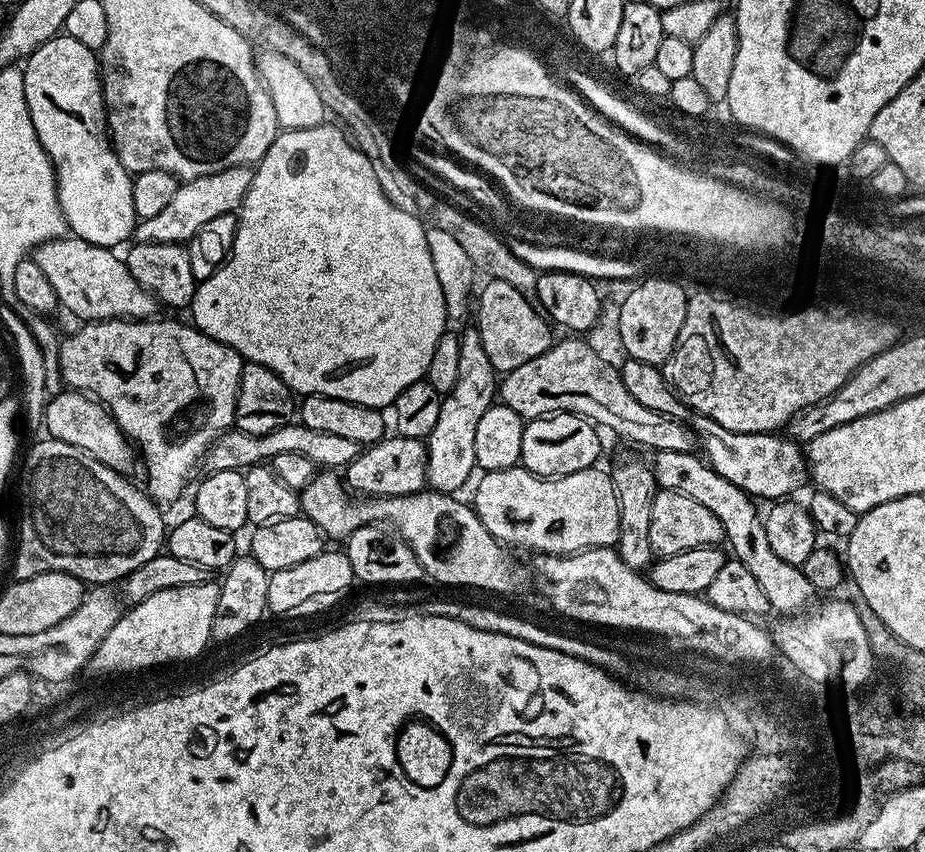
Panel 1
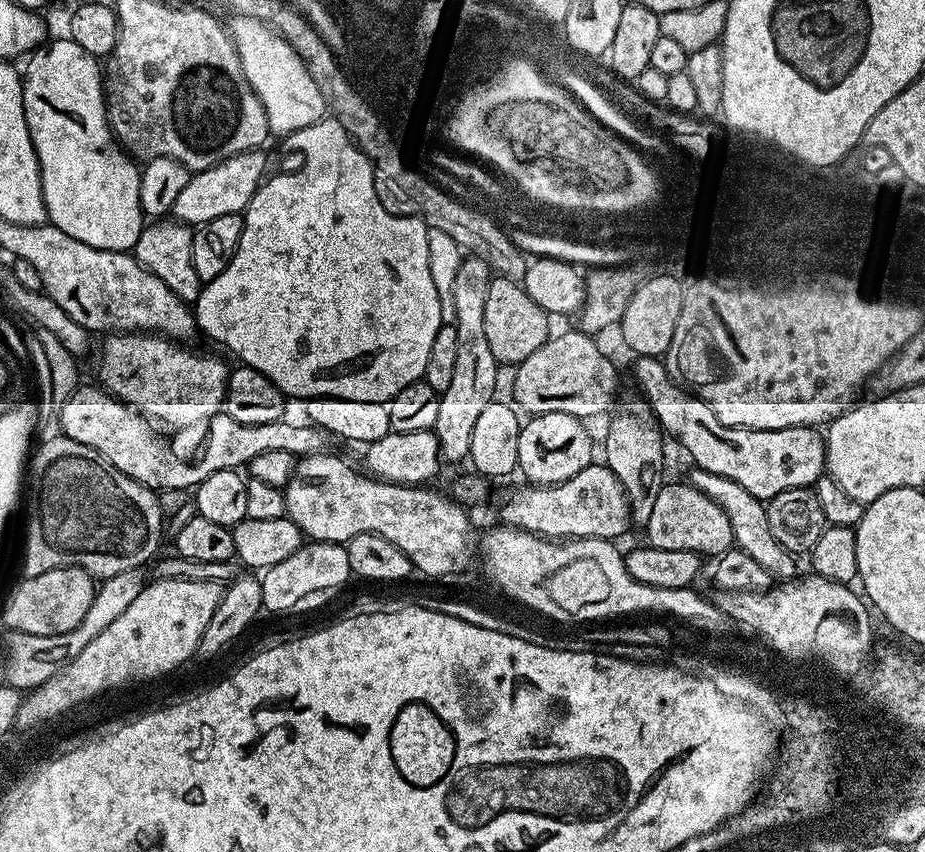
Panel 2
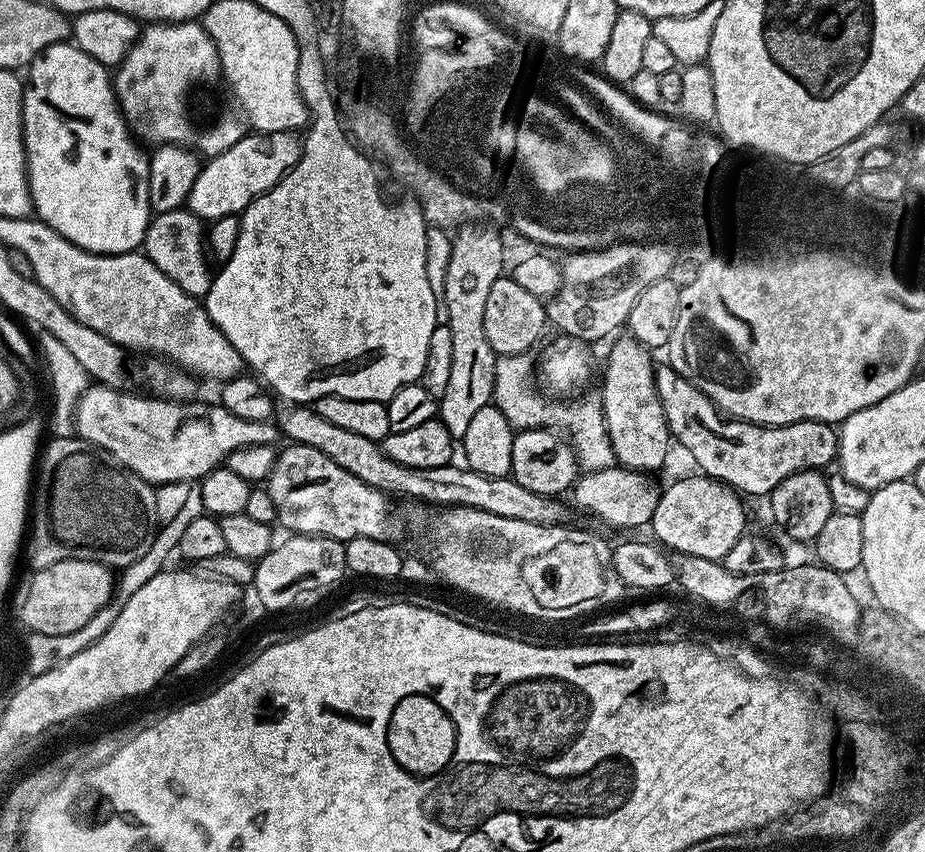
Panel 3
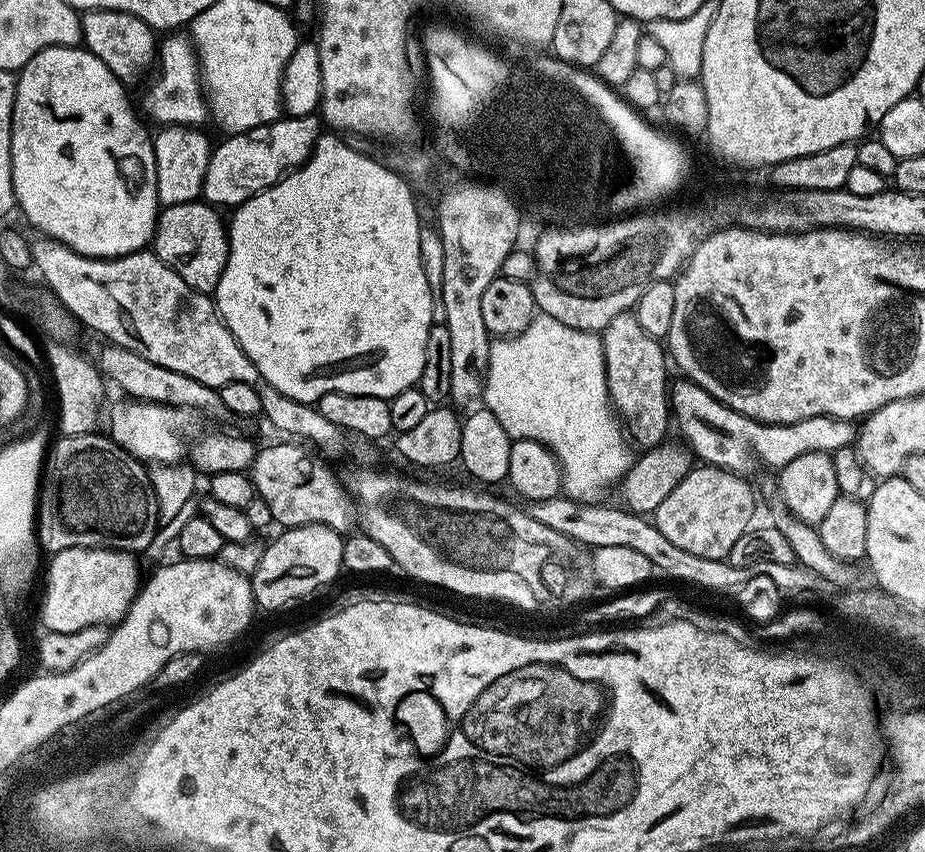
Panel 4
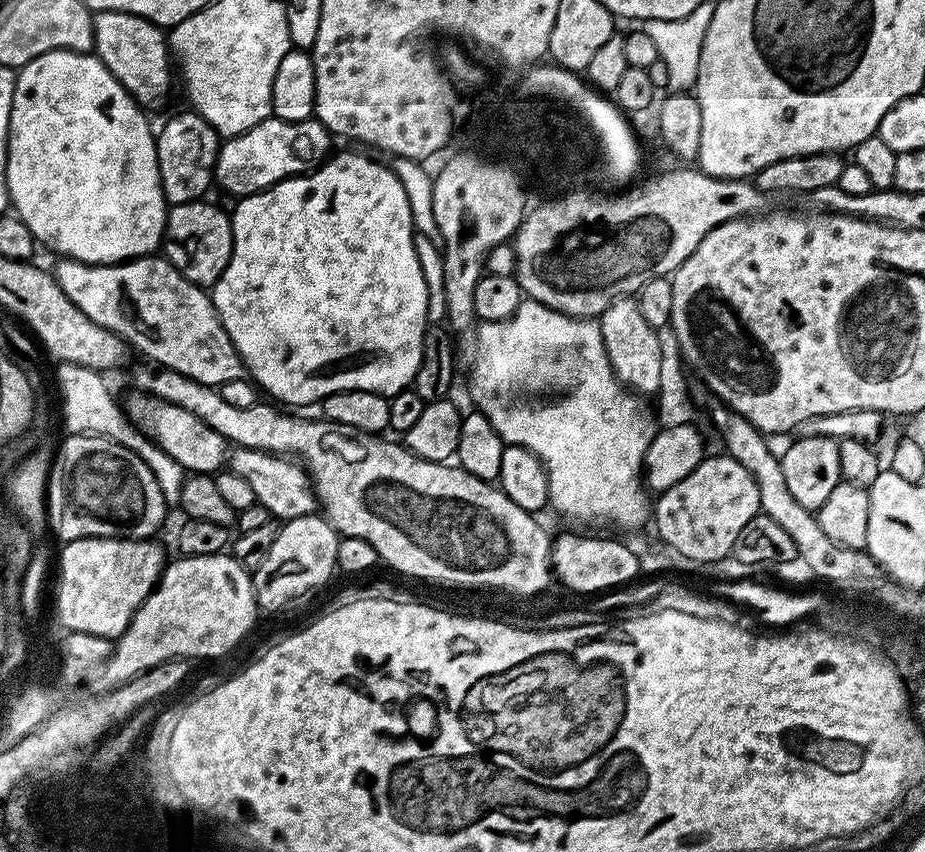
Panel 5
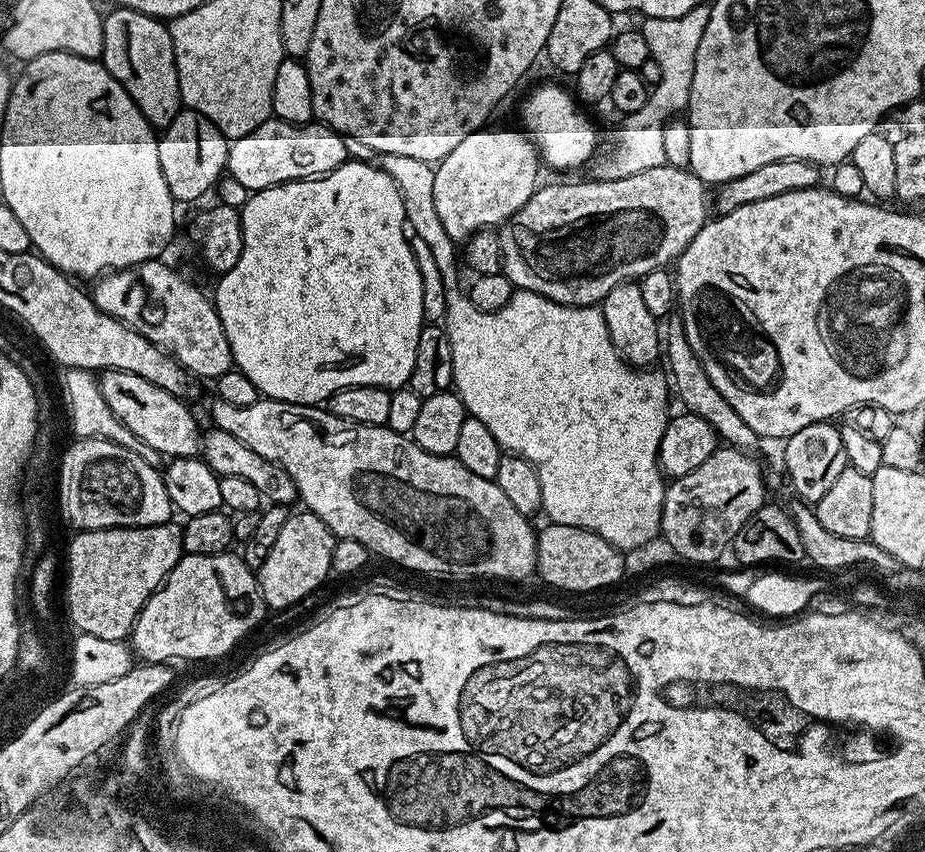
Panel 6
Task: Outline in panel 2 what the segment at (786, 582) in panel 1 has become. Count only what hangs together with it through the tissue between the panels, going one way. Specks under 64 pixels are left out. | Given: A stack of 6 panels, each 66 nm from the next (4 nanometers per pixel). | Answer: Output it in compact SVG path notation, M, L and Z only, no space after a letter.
M693 467L691 471L688 480L692 487L706 494L706 498L710 498L718 506L722 506L726 518L730 518L730 530L735 547L741 552L750 554L750 558L754 558L754 562L758 562L758 566L766 569L777 581L787 582L793 579L793 553L786 551L778 539L774 538L767 518L765 501L750 494L750 490L738 486L738 482L730 482L730 478L722 478L721 475L710 474L709 471L697 467Z

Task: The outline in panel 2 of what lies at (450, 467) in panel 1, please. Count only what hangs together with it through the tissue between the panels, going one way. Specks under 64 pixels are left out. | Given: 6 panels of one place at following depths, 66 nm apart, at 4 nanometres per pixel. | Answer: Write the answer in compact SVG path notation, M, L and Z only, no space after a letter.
M472 254L464 259L458 270L458 278L454 281L454 323L458 334L458 355L454 365L454 378L450 386L446 386L446 390L440 393L438 422L434 429L440 443L440 455L445 461L468 460L470 437L474 435L478 417L497 395L498 365L494 354L490 354L490 342L486 342L486 322L482 322L486 311L486 290L490 290L492 279L494 272L485 258Z

